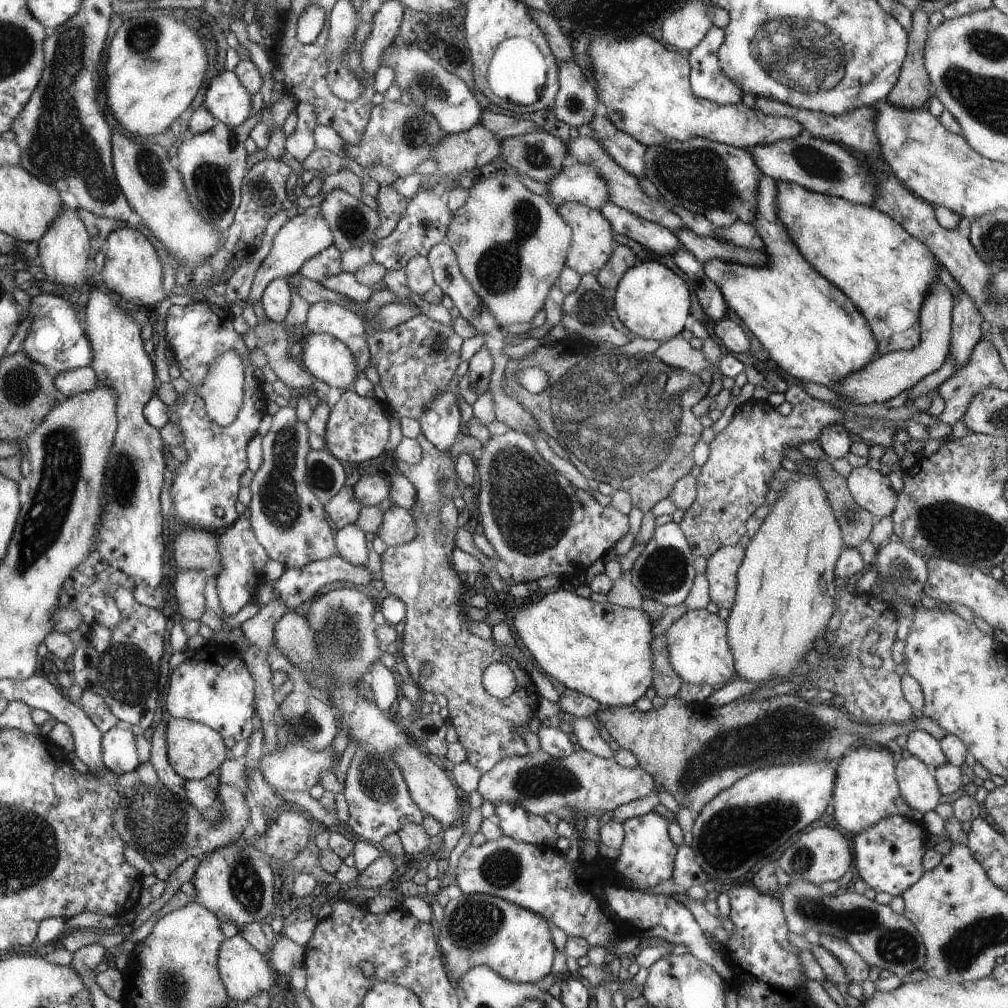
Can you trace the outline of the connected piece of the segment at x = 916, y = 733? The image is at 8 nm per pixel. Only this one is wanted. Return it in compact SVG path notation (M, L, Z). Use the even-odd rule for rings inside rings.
M917 729L909 733L906 753L919 758L932 770L948 763L940 741L923 729Z

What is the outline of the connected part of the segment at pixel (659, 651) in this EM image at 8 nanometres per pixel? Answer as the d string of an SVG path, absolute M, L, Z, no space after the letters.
M657 635L652 641L655 667L655 685L653 688L658 696L669 699L679 696L683 680L670 664L667 646L667 638L664 635Z

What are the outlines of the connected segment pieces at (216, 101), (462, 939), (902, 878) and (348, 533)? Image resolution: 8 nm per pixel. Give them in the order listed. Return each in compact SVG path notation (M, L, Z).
M224 71L210 77L202 104L218 122L238 126L252 116L251 102L251 92L235 71Z
M484 893L466 894L450 899L443 908L443 922L440 929L440 950L447 956L447 969L453 977L462 978L472 967L489 966L494 972L512 982L541 984L543 978L551 973L556 948L552 943L547 920L542 915L526 910L510 901L485 895Z
M892 815L853 835L856 870L867 888L896 897L906 892L925 873L923 856L929 837L922 820Z
M355 524L342 527L336 534L340 556L357 567L366 567L369 549L366 545L365 532Z

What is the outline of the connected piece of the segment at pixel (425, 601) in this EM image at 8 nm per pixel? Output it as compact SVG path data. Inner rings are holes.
M420 435L416 439L421 446L421 459L418 464L412 465L402 460L393 461L396 472L404 475L414 485L416 496L413 507L409 510L414 519L417 535L405 545L388 547L381 554L382 577L388 595L395 596L406 605L405 619L399 627L400 639L398 652L406 660L406 666L410 673L410 682L421 691L444 694L448 700L445 714L457 732L458 742L466 749L467 761L480 769L480 772L488 772L494 766L500 764L506 757L523 757L528 754L526 742L522 733L529 728L532 716L537 714L539 702L542 696L536 692L530 676L509 657L502 654L492 641L486 642L478 636L474 636L468 630L467 618L464 618L462 600L466 596L464 584L454 570L452 564L452 552L454 552L454 534L458 533L458 508L454 506L452 498L456 494L456 480L454 480L454 466L450 460L450 451L444 453L434 444ZM424 662L432 664L432 674L428 677L420 675L420 665ZM492 663L504 663L513 670L516 679L516 690L508 698L494 698L486 692L482 684L482 675L485 668Z

